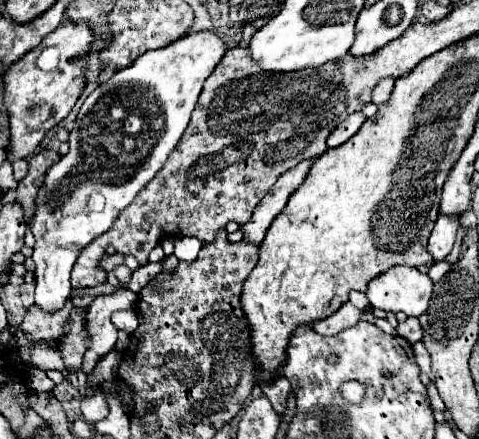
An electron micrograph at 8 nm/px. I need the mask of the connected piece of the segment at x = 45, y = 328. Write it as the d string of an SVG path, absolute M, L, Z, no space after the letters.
M67 302L61 310L55 312L45 312L43 308L39 308L37 304L29 306L25 310L23 322L21 322L21 330L25 334L29 334L33 340L39 342L47 342L49 346L53 346L53 342L57 342L57 338L61 336L61 330L69 318L69 310L71 310L71 302Z

